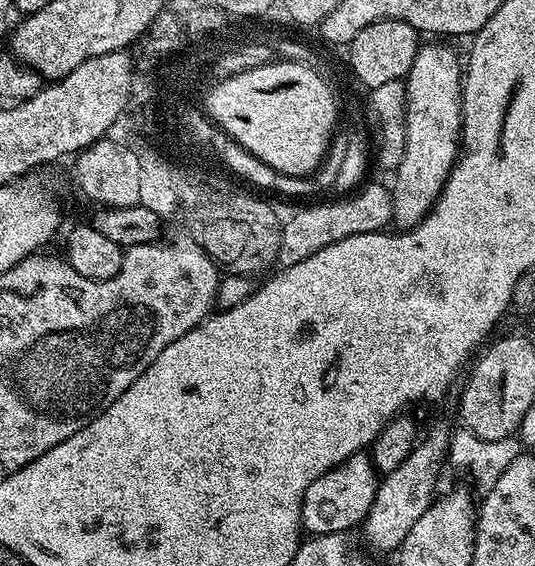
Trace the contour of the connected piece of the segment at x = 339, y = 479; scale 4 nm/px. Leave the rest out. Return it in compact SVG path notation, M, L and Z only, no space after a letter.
M361 453L351 455L346 461L342 461L334 469L322 473L314 485L306 489L302 497L302 509L300 510L300 526L309 536L325 535L326 533L348 533L353 529L359 528L364 519L370 513L370 505L374 505L376 488L378 486L378 472L372 463L371 454Z

